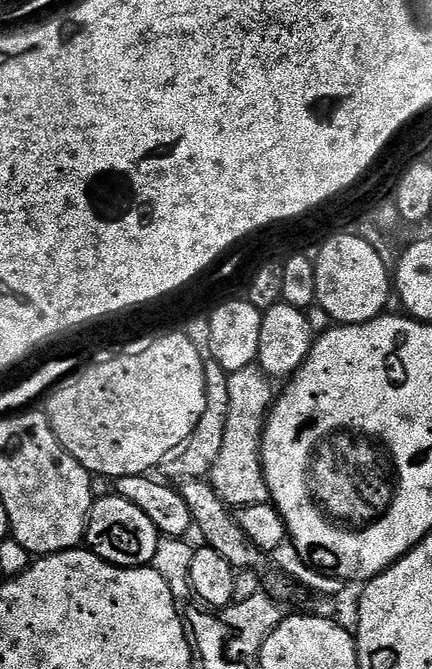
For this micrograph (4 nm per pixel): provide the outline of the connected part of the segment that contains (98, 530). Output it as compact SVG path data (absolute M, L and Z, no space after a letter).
M109 494L93 503L88 515L88 527L84 530L84 540L95 556L101 556L115 568L143 568L151 565L154 554L158 550L158 542L162 539L156 528L134 502L126 502L126 498Z

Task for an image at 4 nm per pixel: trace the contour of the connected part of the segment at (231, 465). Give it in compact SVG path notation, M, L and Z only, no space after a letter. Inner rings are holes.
M256 364L228 374L230 406L226 414L226 434L222 437L222 450L218 450L218 458L210 473L210 483L222 502L233 509L267 504L270 500L264 467L260 461L260 440L274 403L274 391L268 383L268 373Z

